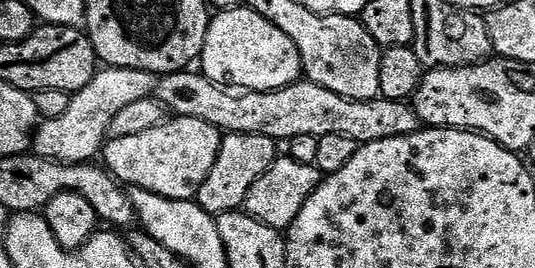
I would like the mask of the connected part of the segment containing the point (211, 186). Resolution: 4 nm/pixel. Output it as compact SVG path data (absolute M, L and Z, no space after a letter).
M229 133L223 137L223 142L217 155L217 163L213 163L213 171L201 183L199 206L212 215L234 213L243 209L245 199L249 195L249 187L269 171L277 156L277 142L265 135L245 135L244 133Z

